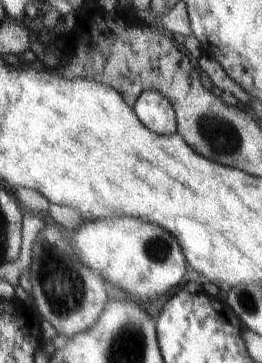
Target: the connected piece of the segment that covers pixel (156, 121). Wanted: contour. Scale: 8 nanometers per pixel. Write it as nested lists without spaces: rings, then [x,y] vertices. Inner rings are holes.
[[[143,91],[132,109],[149,131],[165,137],[176,133],[178,125],[174,107],[159,91]]]

